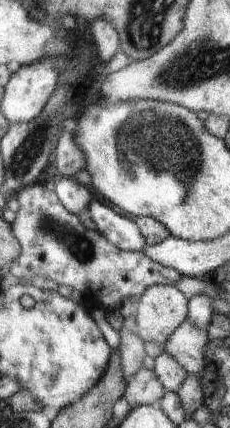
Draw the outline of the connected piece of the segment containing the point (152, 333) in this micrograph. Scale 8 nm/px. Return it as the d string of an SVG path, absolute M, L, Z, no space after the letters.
M152 285L139 300L136 334L144 341L165 345L187 316L188 299L177 287Z

